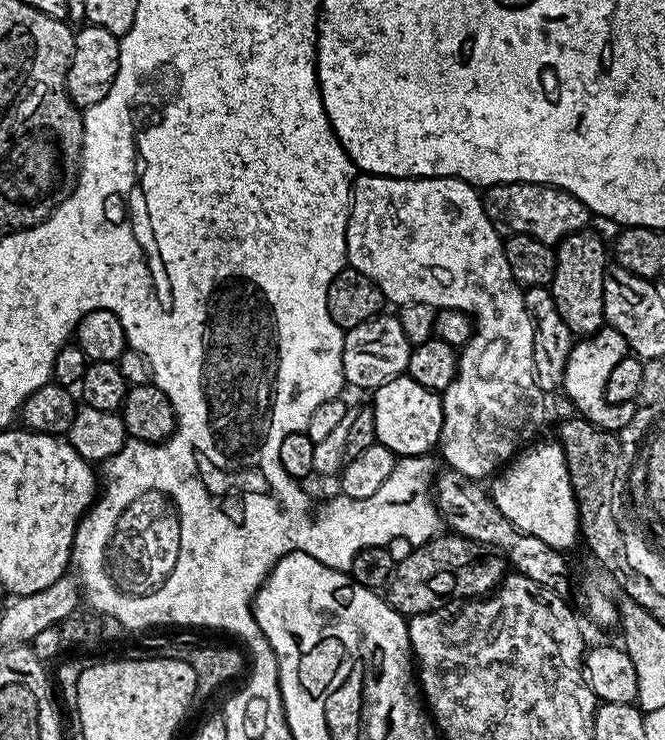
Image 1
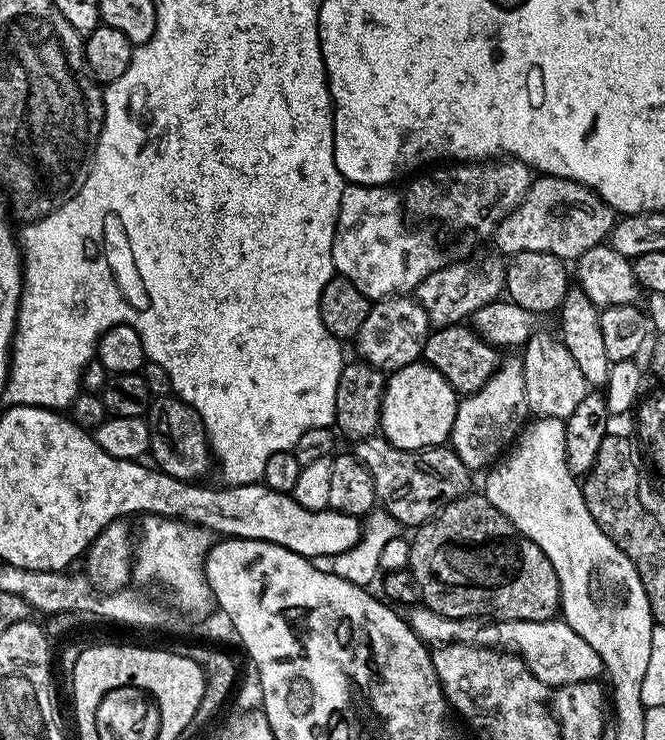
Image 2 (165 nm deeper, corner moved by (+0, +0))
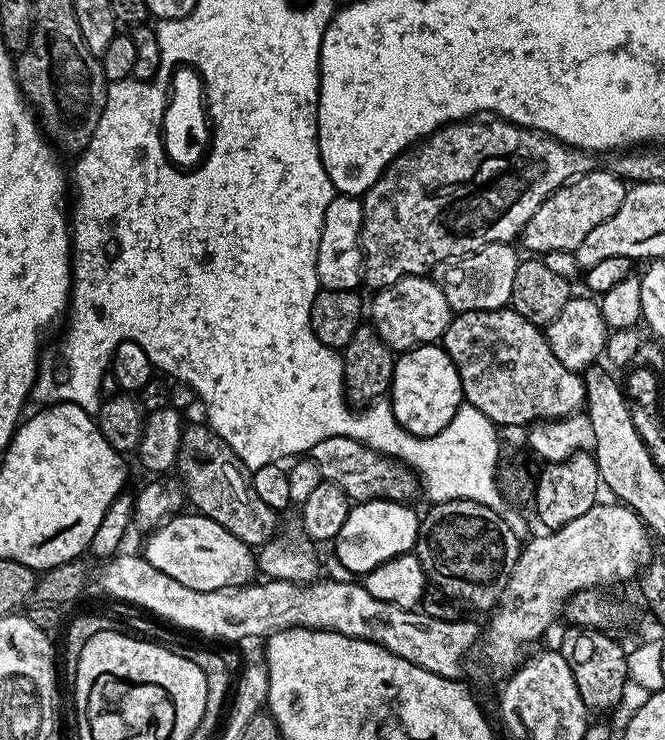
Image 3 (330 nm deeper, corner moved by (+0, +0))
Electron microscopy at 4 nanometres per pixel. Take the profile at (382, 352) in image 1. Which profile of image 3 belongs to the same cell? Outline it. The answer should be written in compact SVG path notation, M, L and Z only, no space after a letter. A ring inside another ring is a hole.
M427 275L403 276L388 288L381 288L370 300L370 324L376 335L393 353L406 352L420 344L435 344L441 339L446 326L454 315L452 307L446 302L439 283Z

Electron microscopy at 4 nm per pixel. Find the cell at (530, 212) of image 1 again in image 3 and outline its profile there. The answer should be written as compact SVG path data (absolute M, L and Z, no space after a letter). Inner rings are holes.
M593 170L577 180L562 185L554 194L534 210L530 222L518 237L519 243L524 243L525 253L543 254L550 251L568 251L575 253L578 246L586 239L586 234L594 230L594 226L602 226L606 218L614 215L614 210L622 206L622 198L626 198L628 188L625 181L613 172L607 170Z

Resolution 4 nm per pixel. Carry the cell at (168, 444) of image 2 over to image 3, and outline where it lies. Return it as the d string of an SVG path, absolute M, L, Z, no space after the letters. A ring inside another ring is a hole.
M207 423L188 424L182 434L182 442L178 446L175 475L184 485L186 500L192 504L197 513L230 530L234 538L242 538L249 546L261 546L268 543L277 535L277 509L266 506L258 494L250 487L246 469L239 458L230 450L228 443Z

